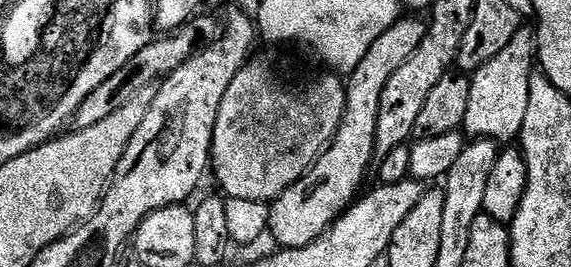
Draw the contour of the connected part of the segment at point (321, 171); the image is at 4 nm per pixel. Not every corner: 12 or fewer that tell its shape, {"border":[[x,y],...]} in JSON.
{"border":[[399,18],[348,73],[333,143],[272,201],[277,246],[315,242],[358,199],[383,86],[419,50]]}

